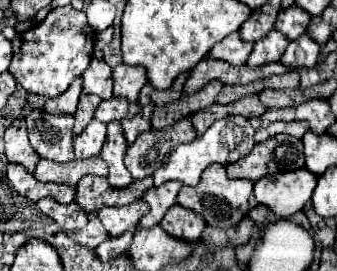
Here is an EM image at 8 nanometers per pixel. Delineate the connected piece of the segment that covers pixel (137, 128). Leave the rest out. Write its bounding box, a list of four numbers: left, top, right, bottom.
[121,113,151,145]

